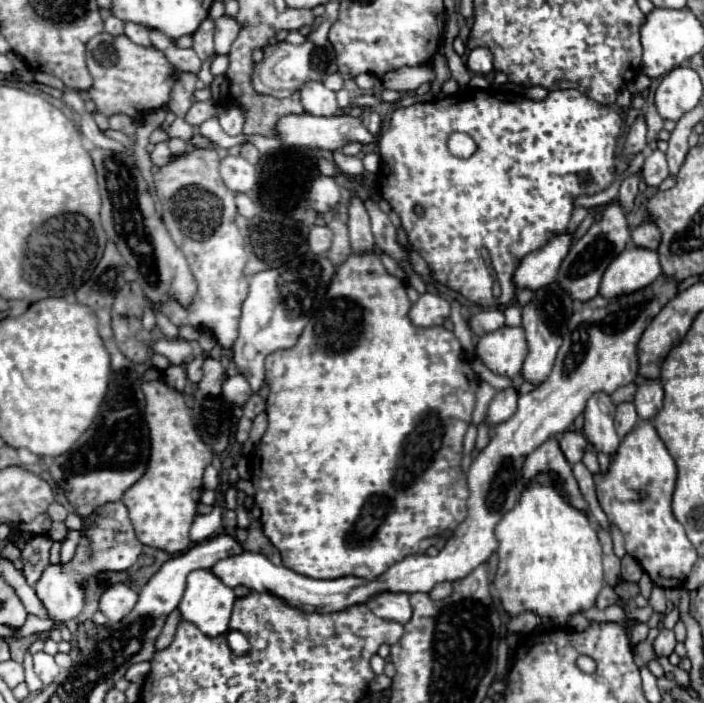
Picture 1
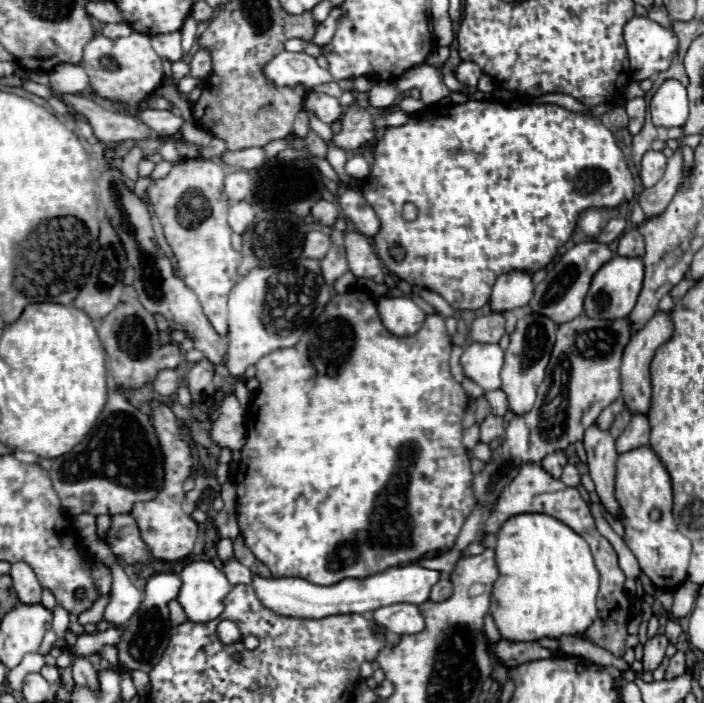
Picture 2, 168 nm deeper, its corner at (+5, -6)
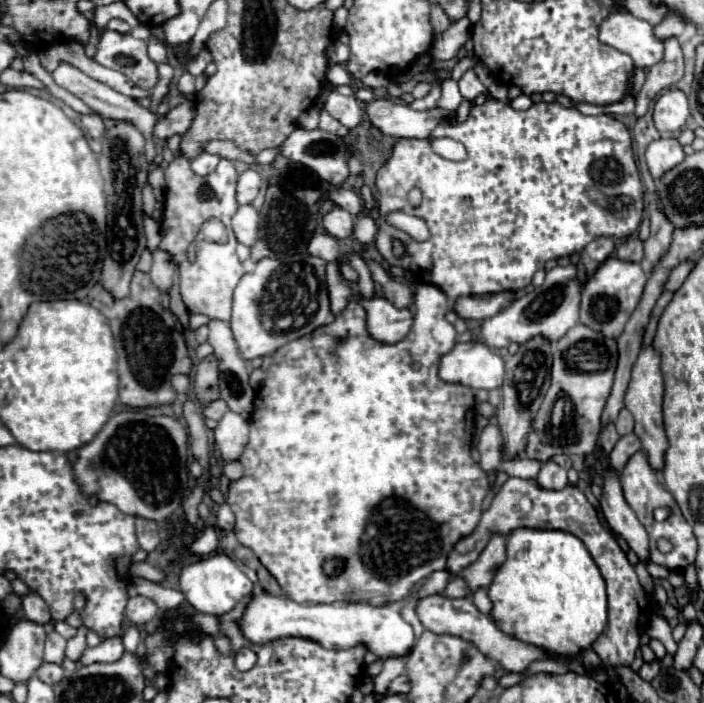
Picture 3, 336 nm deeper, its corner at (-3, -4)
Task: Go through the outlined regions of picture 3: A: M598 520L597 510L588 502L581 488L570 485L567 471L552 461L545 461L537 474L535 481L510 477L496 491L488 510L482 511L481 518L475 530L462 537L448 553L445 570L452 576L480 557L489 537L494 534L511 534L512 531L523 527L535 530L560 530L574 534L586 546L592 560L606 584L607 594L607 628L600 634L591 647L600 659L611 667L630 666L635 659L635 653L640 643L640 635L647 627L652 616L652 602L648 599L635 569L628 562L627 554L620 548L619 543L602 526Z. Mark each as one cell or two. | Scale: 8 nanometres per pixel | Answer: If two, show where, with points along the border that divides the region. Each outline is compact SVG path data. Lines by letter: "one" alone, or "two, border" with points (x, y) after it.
A: two, border (534, 482), (544, 489), (562, 489), (569, 484)

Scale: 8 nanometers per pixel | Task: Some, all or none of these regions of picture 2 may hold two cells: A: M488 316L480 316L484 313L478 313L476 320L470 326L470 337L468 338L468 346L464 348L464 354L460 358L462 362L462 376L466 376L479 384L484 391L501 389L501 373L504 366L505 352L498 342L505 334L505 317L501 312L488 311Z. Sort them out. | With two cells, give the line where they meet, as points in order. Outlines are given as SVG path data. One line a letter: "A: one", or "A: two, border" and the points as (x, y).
A: two, border (470, 341), (484, 342), (497, 343)

